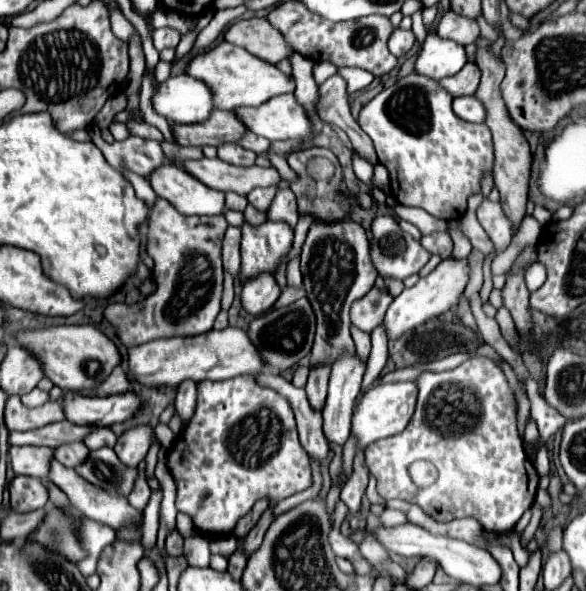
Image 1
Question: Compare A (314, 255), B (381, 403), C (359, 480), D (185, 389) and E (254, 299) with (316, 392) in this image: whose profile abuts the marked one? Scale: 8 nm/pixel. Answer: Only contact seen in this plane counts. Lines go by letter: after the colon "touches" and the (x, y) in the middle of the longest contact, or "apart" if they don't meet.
A: touches (320, 365)
B: apart
C: apart
D: apart
E: apart

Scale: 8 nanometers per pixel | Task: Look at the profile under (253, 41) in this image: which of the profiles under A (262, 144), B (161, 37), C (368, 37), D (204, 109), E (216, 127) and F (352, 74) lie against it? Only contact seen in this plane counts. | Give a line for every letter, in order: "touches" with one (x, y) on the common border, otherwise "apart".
A: apart
B: apart
C: touches (281, 34)
D: apart
E: apart
F: apart

